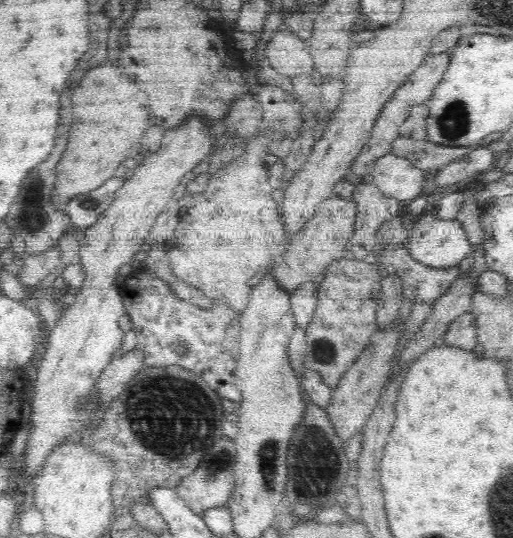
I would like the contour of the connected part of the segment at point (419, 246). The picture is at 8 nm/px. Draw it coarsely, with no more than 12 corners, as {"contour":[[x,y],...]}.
{"contour":[[453,216],[409,218],[420,265],[454,269],[472,252]]}

